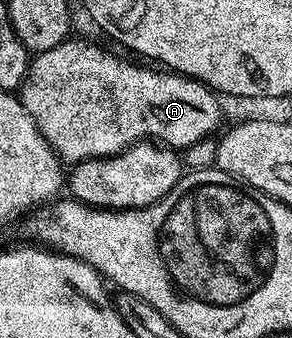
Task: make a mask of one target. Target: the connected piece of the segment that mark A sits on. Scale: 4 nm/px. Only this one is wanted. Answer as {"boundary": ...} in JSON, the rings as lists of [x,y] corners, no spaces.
{"boundary":[[[74,40],[61,41],[56,47],[37,54],[29,62],[26,78],[20,86],[21,103],[34,120],[34,128],[63,162],[77,163],[89,157],[111,157],[143,139],[153,139],[175,151],[183,151],[189,145],[204,140],[221,123],[219,94],[202,82],[146,63],[133,65],[130,61],[122,62],[116,54],[90,41]]]}

